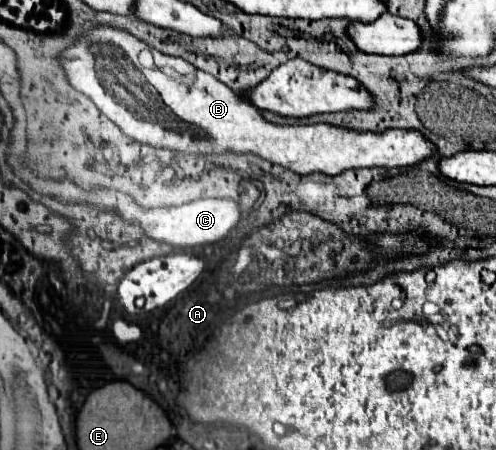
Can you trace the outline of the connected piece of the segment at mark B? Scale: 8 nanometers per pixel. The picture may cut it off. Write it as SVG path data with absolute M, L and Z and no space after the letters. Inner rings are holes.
M98 26L92 32L86 32L76 46L68 48L62 54L62 62L68 74L70 84L84 92L92 102L98 106L98 110L108 116L124 134L128 134L132 140L154 146L154 148L166 148L176 154L220 154L220 152L234 152L234 154L256 154L272 164L280 164L296 174L312 174L322 172L328 176L336 176L350 168L408 168L424 162L430 156L438 154L438 148L434 142L430 142L422 132L418 130L384 130L384 132L360 132L360 130L348 130L332 124L308 124L308 126L280 126L274 122L268 122L262 112L238 92L228 88L226 84L220 84L214 76L194 68L192 64L184 62L182 58L174 58L168 54L162 54L158 50L152 50L132 34L108 26ZM142 56L152 56L152 64L146 64Z

